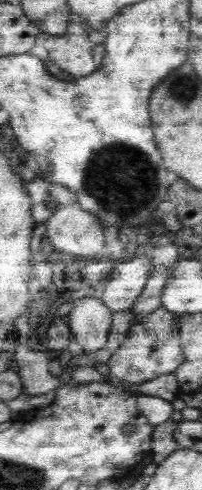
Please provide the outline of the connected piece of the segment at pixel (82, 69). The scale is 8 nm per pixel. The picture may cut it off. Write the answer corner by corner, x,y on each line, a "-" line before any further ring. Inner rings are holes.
68,23
64,35
60,36
40,32
36,34
35,43
48,51
48,60
53,65
76,78
98,69
93,59
93,43
89,40
88,30
78,23

